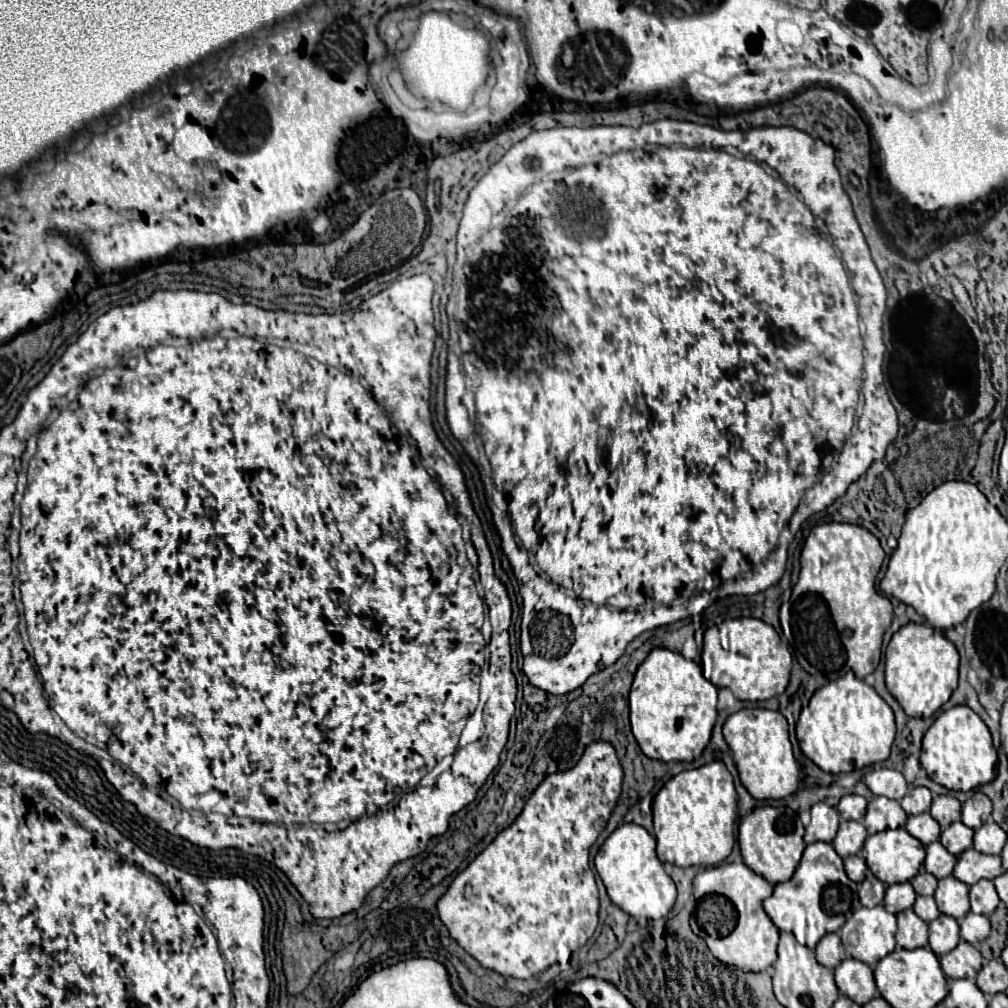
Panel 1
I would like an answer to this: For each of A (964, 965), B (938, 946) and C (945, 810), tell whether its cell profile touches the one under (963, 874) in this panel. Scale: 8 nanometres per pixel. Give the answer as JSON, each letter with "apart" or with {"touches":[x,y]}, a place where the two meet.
{"A":"apart","B":"apart","C":"apart"}

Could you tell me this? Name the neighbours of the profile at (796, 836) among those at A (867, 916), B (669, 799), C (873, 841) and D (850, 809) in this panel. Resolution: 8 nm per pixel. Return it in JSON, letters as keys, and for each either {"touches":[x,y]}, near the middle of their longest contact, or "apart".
{"A":"apart","B":{"touches":[736,829]},"C":"apart","D":"apart"}

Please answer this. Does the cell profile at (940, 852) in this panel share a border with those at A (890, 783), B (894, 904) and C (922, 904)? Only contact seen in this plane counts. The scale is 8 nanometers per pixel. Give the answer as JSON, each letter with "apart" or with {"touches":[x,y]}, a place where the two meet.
{"A":"apart","B":"apart","C":"apart"}

